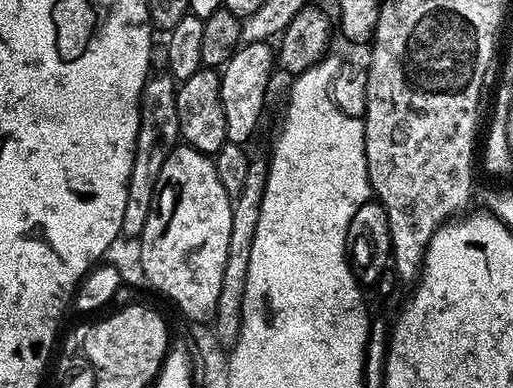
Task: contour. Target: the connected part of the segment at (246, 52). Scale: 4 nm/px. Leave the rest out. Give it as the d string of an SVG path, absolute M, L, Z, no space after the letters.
M270 42L243 43L221 68L221 105L225 105L225 133L228 143L249 144L259 127L263 106L267 103L267 86L271 70L276 70L277 55Z

